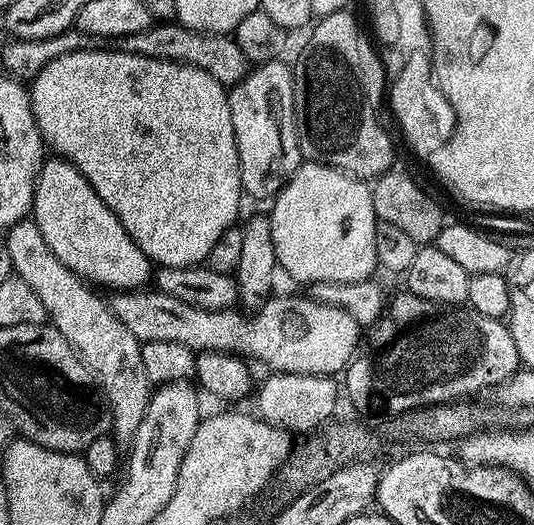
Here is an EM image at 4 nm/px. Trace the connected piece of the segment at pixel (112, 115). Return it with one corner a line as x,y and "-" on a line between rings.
98,47
96,49
84,49
83,51
71,51
67,55
59,55
39,75
32,78
28,86
29,105
35,115
37,130
41,133
41,140
50,150
53,149
62,161
71,162
74,167
95,187
99,199
111,207
111,211
123,223
127,235
137,246
144,251
150,262
158,266
183,267
188,269
190,265
201,265
208,262
211,247
215,247
219,235
223,231
234,228
237,212
241,209
241,176
239,175
239,151
235,143
235,131
231,127
231,107
229,106
229,94
226,86
220,85
207,71
199,71
199,67
180,65
177,61
164,61
163,59
151,59
138,53
124,53
115,47

